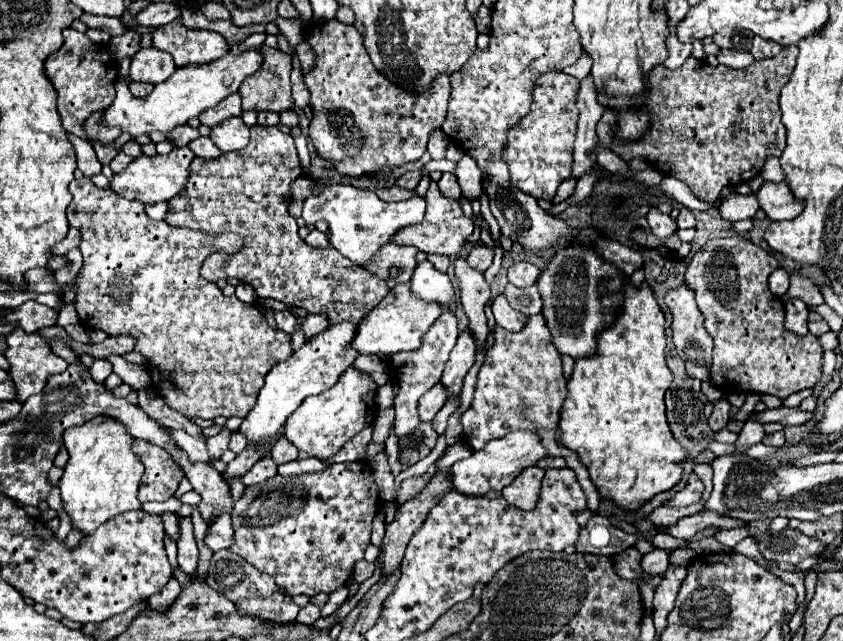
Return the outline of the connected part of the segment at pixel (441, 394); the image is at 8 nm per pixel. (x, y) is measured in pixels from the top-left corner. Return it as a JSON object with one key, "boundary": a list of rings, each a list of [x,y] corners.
{"boundary":[[[436,384],[430,392],[426,392],[418,404],[418,416],[420,422],[432,422],[436,412],[446,404],[446,388],[442,384]]]}

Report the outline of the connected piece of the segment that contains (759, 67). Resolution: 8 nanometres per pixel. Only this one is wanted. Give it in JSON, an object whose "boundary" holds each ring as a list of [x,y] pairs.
{"boundary":[[[788,46],[774,58],[758,60],[744,70],[710,66],[690,56],[678,70],[656,66],[650,72],[650,98],[646,108],[652,114],[650,130],[632,142],[614,140],[616,112],[606,110],[598,122],[598,140],[612,148],[622,160],[646,158],[656,170],[690,186],[694,196],[716,202],[724,186],[738,186],[764,168],[768,156],[780,156],[786,146],[786,130],[780,120],[780,90],[788,82],[798,58],[798,48]]]}

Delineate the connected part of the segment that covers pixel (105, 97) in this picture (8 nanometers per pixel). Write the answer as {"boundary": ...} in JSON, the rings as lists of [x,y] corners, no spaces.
{"boundary":[[[66,28],[62,48],[46,60],[46,76],[58,92],[58,112],[64,130],[88,140],[84,130],[86,118],[96,110],[108,108],[116,96],[114,82],[118,78],[118,72],[110,50],[104,44],[94,44],[86,34]]]}

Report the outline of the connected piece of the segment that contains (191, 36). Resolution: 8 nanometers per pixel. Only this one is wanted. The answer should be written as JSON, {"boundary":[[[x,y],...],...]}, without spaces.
{"boundary":[[[180,18],[162,26],[162,28],[156,28],[152,32],[152,40],[154,40],[154,48],[168,52],[174,58],[178,68],[182,68],[186,64],[208,64],[208,62],[218,60],[218,56],[224,56],[228,52],[228,44],[226,44],[222,34],[210,32],[210,30],[188,30],[182,26]]]}

